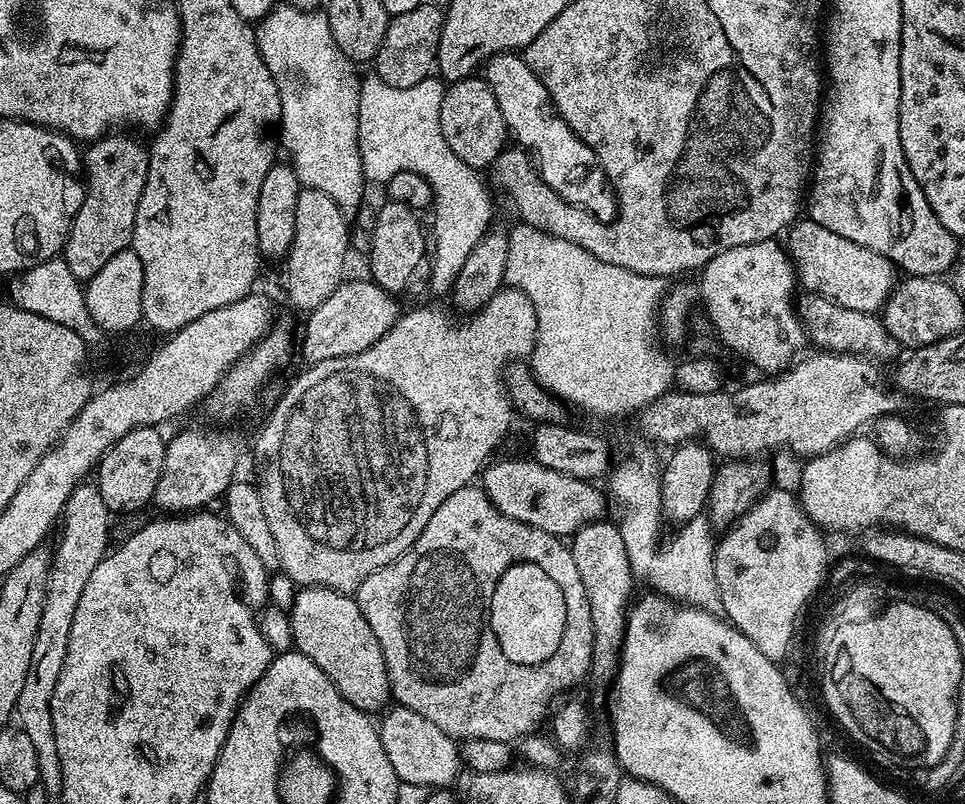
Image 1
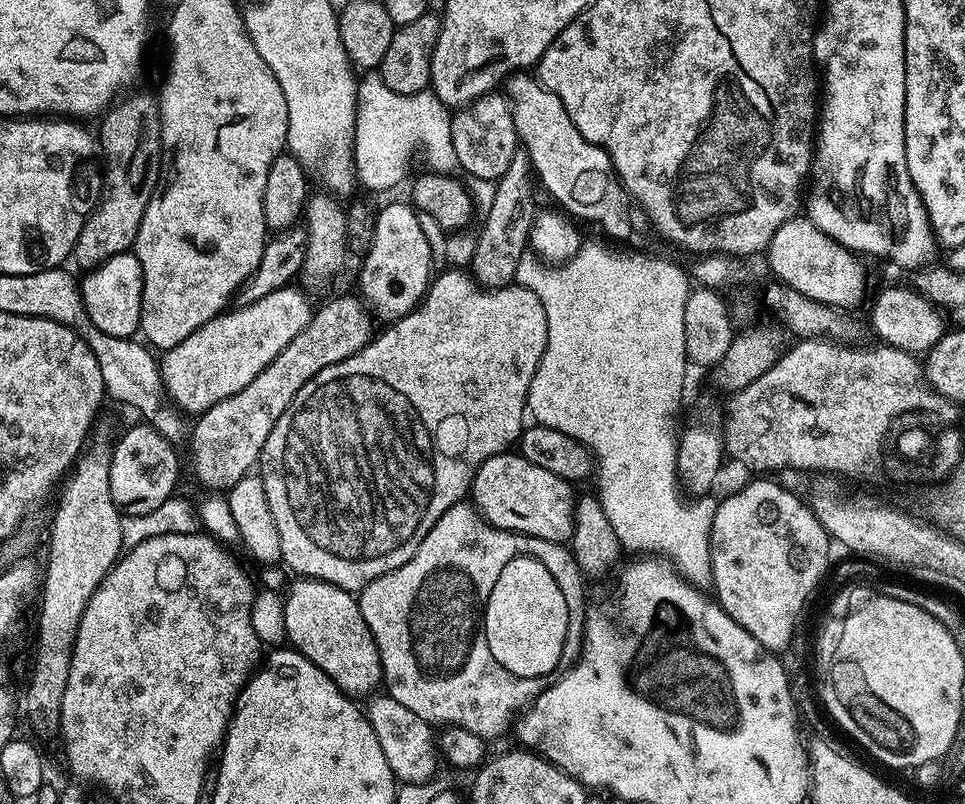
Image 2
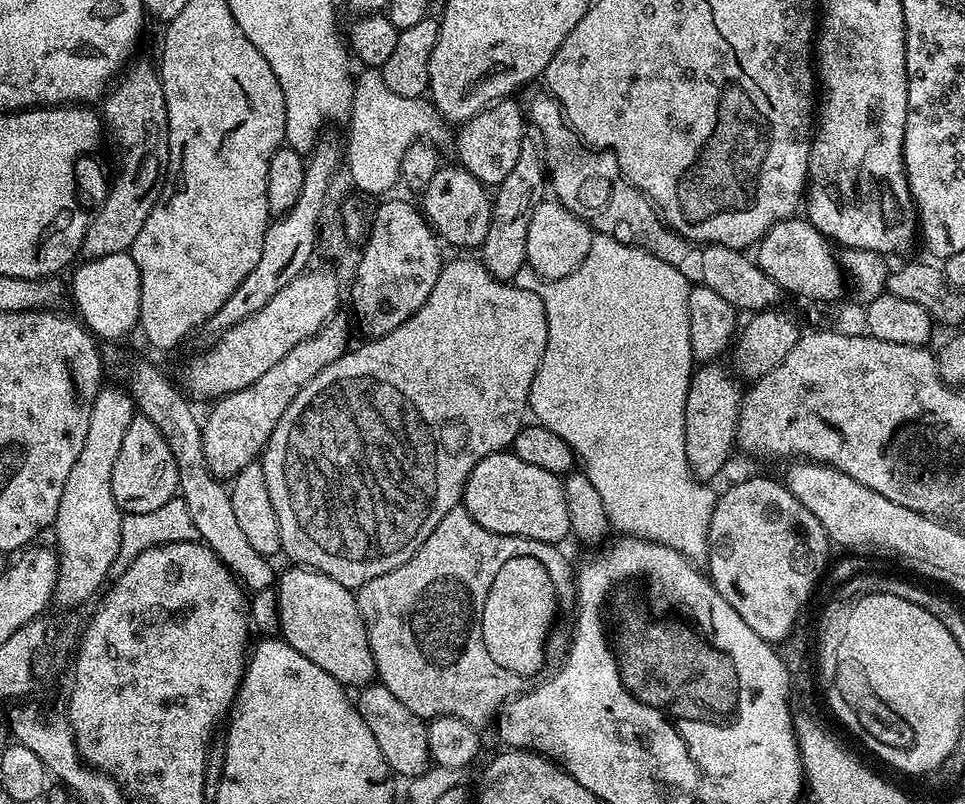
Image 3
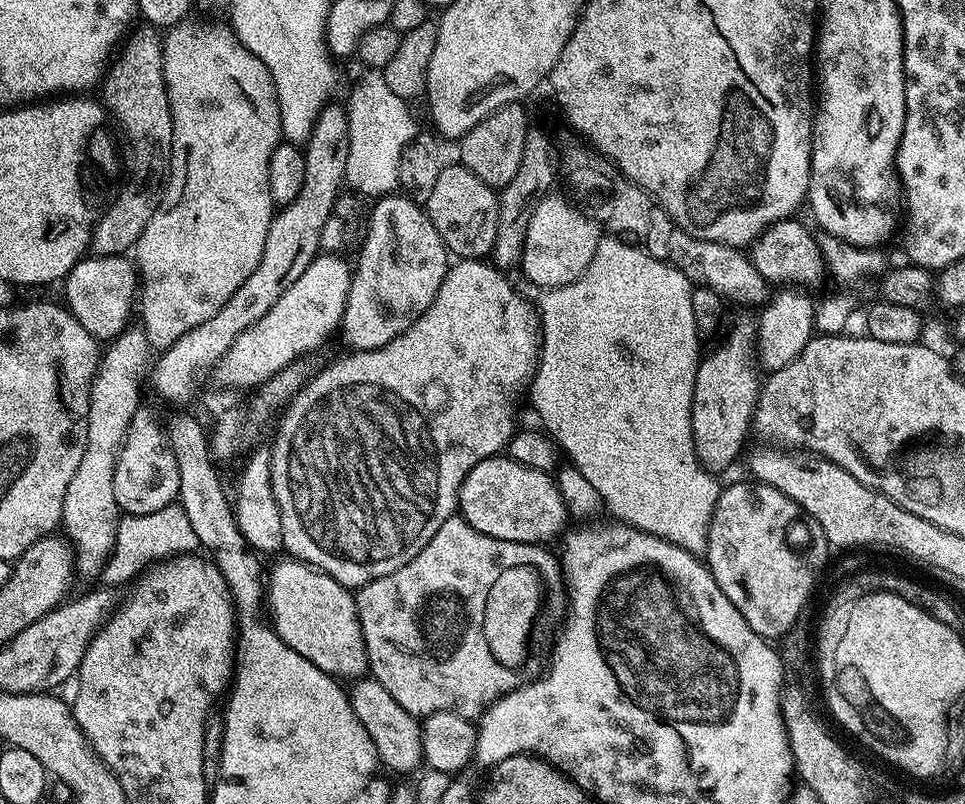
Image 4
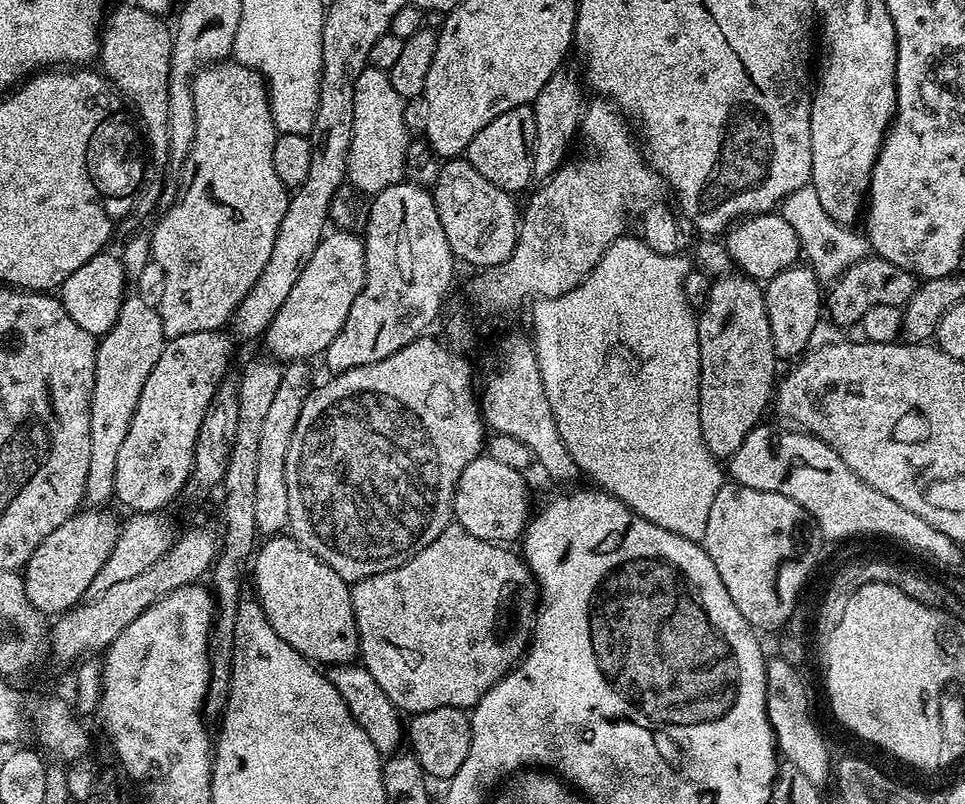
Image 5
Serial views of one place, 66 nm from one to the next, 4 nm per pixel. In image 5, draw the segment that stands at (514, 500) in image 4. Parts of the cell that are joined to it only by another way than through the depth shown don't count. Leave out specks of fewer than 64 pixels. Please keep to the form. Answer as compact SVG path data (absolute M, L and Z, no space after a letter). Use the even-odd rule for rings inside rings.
M481 454L462 470L452 496L455 523L482 541L510 544L523 535L530 518L526 502L525 475Z

